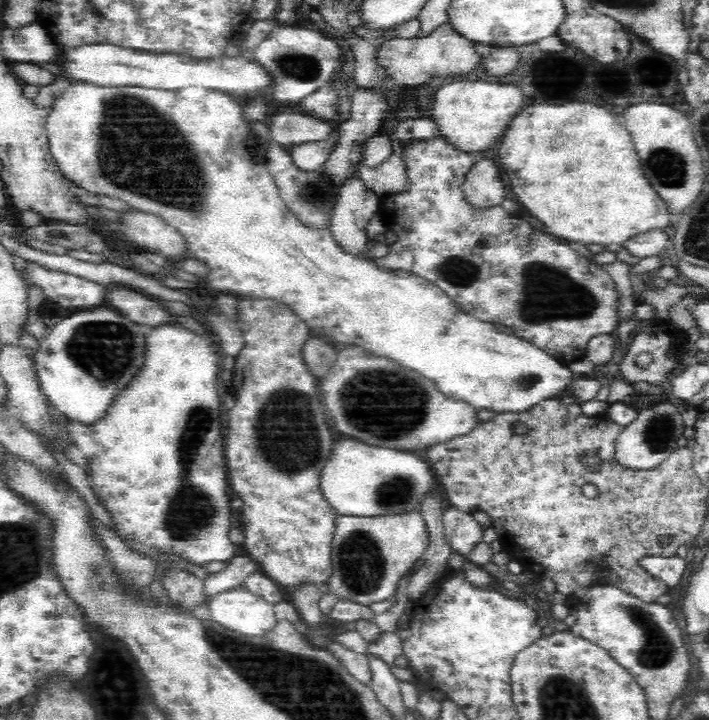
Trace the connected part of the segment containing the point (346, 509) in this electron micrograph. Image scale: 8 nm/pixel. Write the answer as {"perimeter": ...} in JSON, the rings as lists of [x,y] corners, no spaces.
{"perimeter":[[[338,440],[321,476],[323,497],[337,515],[355,517],[396,516],[418,513],[428,497],[438,499],[442,507],[449,505],[443,488],[432,474],[431,466],[410,451],[378,448],[356,440]]]}

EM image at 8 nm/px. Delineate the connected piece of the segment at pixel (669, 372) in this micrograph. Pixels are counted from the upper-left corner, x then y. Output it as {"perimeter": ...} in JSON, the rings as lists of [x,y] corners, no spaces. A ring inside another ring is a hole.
{"perimeter":[[[655,318],[648,323],[640,324],[636,328],[628,340],[626,356],[618,364],[618,372],[624,380],[628,380],[628,382],[648,382],[652,386],[662,386],[666,382],[671,383],[671,380],[688,366],[684,366],[684,362],[682,362],[683,350],[686,351],[684,343],[687,332],[680,332],[680,330],[668,326],[668,323],[670,322],[658,324],[657,318]],[[641,352],[649,352],[653,356],[653,363],[647,369],[639,369],[635,365],[636,357]]]}

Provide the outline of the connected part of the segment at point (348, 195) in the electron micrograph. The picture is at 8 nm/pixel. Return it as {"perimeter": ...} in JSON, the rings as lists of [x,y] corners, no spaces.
{"perimeter":[[[358,177],[350,179],[350,182],[339,188],[337,201],[329,217],[329,226],[327,228],[338,249],[342,249],[350,257],[368,259],[366,254],[370,252],[370,240],[366,228],[368,228],[372,216],[379,207],[380,201],[374,197],[374,193],[364,187],[364,183]]]}

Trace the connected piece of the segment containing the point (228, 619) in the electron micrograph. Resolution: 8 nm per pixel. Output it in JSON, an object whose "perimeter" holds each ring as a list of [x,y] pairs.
{"perimeter":[[[244,586],[217,593],[210,598],[209,609],[212,620],[248,636],[260,636],[260,634],[268,632],[277,621],[273,606],[266,603],[264,599],[250,594],[250,591],[246,590]]]}

